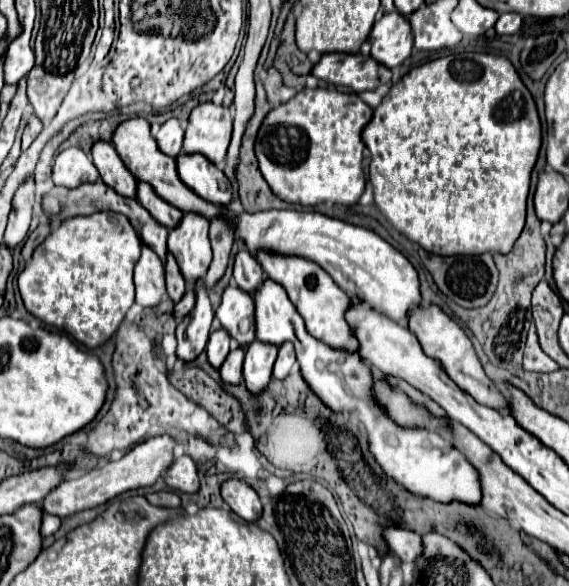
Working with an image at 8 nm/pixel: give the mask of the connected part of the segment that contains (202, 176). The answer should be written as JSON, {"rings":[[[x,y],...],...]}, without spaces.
{"rings":[[[180,155],[178,157],[178,175],[180,179],[202,199],[214,203],[214,205],[232,205],[238,201],[234,189],[230,191],[220,191],[218,189],[218,181],[224,179],[224,173],[212,165],[210,161],[206,161],[206,157],[194,155]]]}

